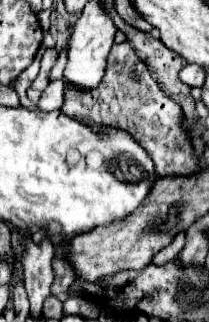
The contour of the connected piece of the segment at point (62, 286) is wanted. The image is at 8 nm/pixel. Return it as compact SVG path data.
M56 257L54 259L54 271L56 271L56 281L52 285L52 293L60 295L60 293L68 293L70 285L76 279L76 271L74 267L68 263L66 257Z

